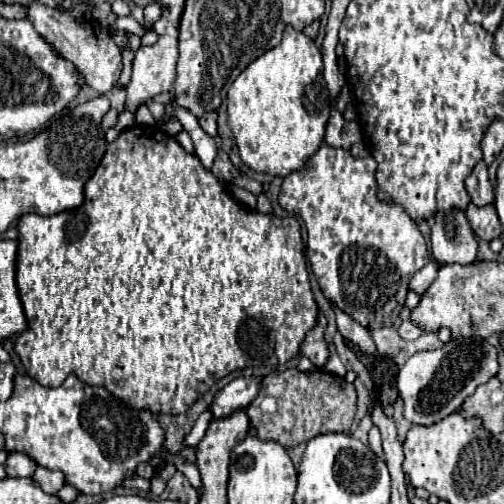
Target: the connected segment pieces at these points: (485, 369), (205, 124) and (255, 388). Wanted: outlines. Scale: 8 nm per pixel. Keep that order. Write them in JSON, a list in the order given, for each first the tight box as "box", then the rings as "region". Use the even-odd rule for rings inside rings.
[{"box":[396,337,498,425],"region":[[[460,337],[448,341],[440,349],[414,353],[396,377],[404,401],[404,417],[418,425],[432,425],[444,419],[448,413],[460,409],[464,399],[470,397],[478,385],[492,379],[498,369],[498,347],[478,337]]]},{"box":[200,111,218,137],"region":[[[212,111],[212,113],[206,113],[202,119],[200,119],[200,125],[202,125],[202,129],[210,135],[210,137],[216,137],[216,119],[218,119],[218,113],[216,111]]]},{"box":[210,377,262,417],"region":[[[238,377],[234,381],[230,381],[222,391],[218,391],[214,403],[210,405],[210,411],[216,417],[228,417],[232,415],[236,409],[246,407],[260,391],[262,387],[262,377]]]}]

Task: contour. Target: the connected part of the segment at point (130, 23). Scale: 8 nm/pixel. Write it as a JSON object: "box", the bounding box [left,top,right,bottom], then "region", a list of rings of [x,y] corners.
{"box":[106,17,144,35],"region":[[[116,17],[116,21],[106,29],[108,31],[108,35],[114,35],[114,33],[118,33],[118,31],[128,31],[128,33],[136,33],[136,35],[144,35],[144,31],[142,31],[142,27],[134,21],[134,19],[130,19],[130,17],[126,17],[126,19],[122,19],[122,17]]]}

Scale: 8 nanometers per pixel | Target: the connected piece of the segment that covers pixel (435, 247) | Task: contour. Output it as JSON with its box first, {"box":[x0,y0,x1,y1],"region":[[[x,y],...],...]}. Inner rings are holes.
{"box":[430,209,478,265],"region":[[[452,209],[450,215],[436,213],[430,225],[432,253],[440,265],[460,263],[468,265],[478,259],[478,243],[474,239],[472,227],[460,209]]]}

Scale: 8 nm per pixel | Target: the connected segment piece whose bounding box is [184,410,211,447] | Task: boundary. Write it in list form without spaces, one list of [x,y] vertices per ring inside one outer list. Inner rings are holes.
[[[203,412],[196,420],[190,433],[184,438],[185,447],[195,447],[204,437],[211,421],[211,412]]]

